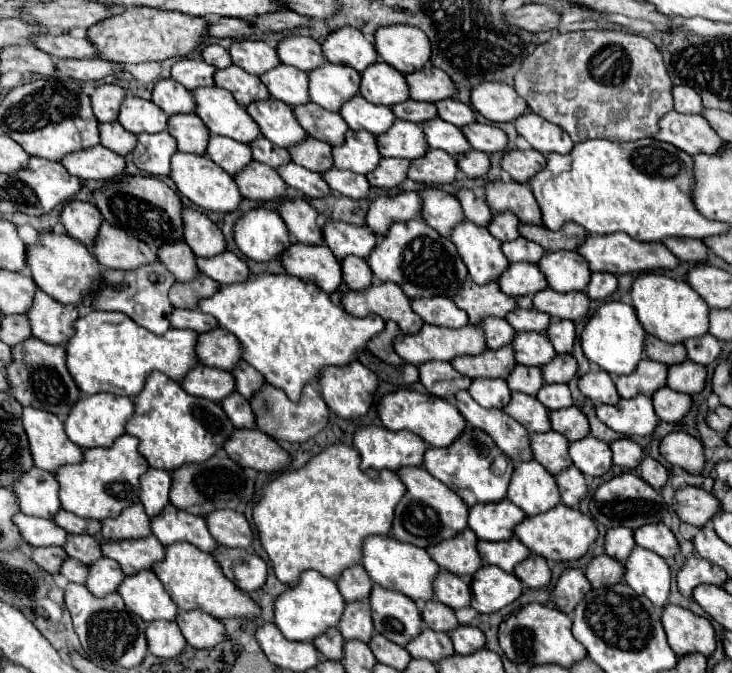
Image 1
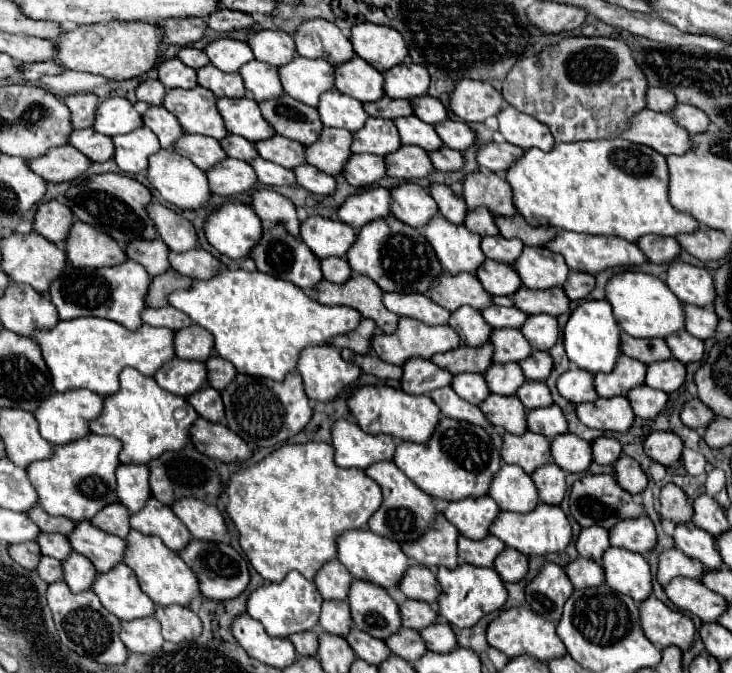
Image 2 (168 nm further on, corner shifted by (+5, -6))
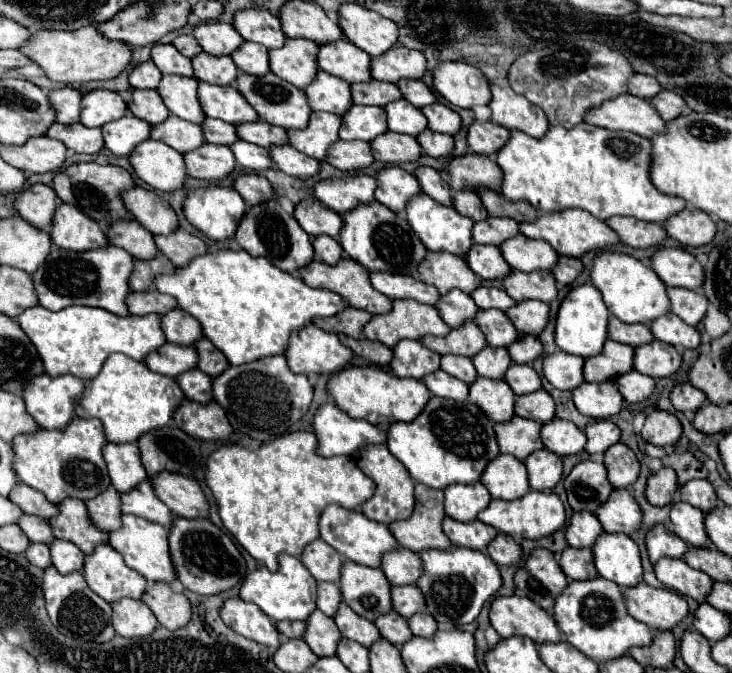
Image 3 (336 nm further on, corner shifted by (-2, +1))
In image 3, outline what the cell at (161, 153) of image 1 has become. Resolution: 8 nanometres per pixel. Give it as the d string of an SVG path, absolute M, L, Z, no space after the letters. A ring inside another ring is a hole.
M134 115L120 117L112 123L104 123L102 137L104 137L104 147L110 149L114 155L130 155L138 143L150 137L148 123L142 119L136 119Z

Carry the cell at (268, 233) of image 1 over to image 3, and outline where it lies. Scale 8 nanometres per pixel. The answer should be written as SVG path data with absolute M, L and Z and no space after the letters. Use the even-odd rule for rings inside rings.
M232 187L186 189L182 209L186 219L214 241L232 237L246 213L242 197Z

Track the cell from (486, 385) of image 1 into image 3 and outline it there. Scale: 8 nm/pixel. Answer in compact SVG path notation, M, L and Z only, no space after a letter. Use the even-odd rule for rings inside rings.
M442 355L442 361L440 361L440 369L446 371L448 375L464 381L464 383L472 383L478 373L474 369L474 365L470 363L468 357L458 357L458 355Z

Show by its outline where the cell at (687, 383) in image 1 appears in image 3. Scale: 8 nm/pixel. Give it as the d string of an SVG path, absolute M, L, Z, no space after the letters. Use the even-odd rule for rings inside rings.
M658 339L634 349L634 369L650 377L668 377L680 369L680 363L678 349Z

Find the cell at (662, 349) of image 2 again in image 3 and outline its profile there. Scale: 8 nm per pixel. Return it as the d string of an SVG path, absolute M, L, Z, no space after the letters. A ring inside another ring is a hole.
M610 315L608 319L608 337L618 343L626 343L630 347L638 347L650 343L654 337L646 325L628 325Z

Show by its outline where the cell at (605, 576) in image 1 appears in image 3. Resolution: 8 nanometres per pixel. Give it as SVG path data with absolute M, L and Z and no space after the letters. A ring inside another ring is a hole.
M566 547L560 553L560 567L566 577L570 579L594 579L598 571L592 561L592 549L572 549Z

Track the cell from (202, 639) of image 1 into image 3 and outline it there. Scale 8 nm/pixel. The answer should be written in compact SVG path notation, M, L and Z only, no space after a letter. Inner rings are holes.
M152 583L146 587L142 601L156 615L158 623L174 631L190 621L190 603L186 595L174 593L168 583Z

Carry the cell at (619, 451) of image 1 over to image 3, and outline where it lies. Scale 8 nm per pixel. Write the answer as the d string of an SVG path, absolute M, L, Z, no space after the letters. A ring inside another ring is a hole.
M604 419L604 421L594 421L588 427L584 427L584 435L588 439L584 451L590 455L598 455L598 453L604 453L610 445L618 443L620 429L612 421Z

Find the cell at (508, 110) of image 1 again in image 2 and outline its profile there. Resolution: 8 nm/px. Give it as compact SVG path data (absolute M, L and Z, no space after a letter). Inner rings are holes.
M461 80L451 94L451 110L467 124L485 122L485 118L497 116L505 104L505 98L489 82Z

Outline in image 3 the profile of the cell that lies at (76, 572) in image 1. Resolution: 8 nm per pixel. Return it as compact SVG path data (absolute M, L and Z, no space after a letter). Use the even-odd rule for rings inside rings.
M30 543L28 549L24 551L24 557L26 557L32 565L36 565L36 567L40 567L40 569L46 569L46 567L52 565L52 563L50 563L48 545L44 545L44 543Z

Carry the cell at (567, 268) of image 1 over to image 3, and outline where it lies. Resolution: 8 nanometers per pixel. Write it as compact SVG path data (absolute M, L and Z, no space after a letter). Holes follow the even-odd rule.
M524 235L504 241L498 249L506 263L518 271L550 271L558 261L558 253L548 243L542 239L528 239Z

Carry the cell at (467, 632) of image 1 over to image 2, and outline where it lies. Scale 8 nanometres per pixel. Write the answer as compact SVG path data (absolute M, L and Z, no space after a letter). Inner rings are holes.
M437 622L429 628L421 630L421 636L431 652L451 652L459 646L455 632L449 628L447 622Z

